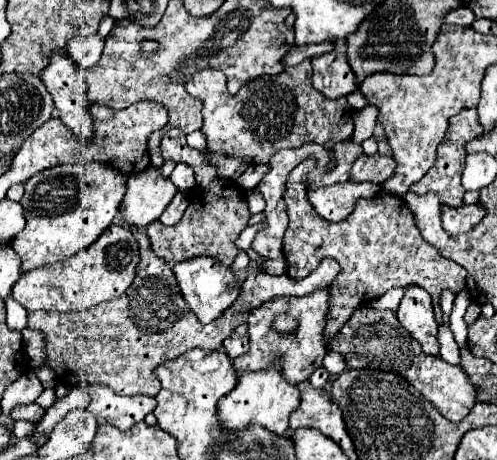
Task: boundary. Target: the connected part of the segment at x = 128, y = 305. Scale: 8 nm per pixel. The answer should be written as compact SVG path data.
M132 227L132 233L140 245L140 265L136 269L136 281L126 289L124 295L120 295L118 299L112 301L104 301L102 305L96 305L92 309L84 309L84 311L70 311L70 313L56 313L56 311L32 311L28 313L28 329L36 329L44 333L46 339L46 361L52 367L52 371L56 373L58 381L64 385L76 385L76 381L80 383L104 383L106 387L114 389L118 395L150 395L156 397L160 391L160 381L152 375L152 371L162 365L164 361L170 361L174 357L178 357L184 351L190 351L194 347L202 347L206 351L214 351L222 347L222 341L242 323L246 323L248 311L270 301L272 297L280 297L280 295L308 295L314 289L320 287L328 287L334 277L338 277L340 273L340 265L332 259L332 257L324 257L320 261L320 265L304 279L292 279L286 275L266 275L266 273L250 273L242 285L240 297L236 299L236 305L228 307L214 323L200 323L198 317L188 309L186 301L180 297L174 273L172 273L172 265L166 263L164 259L156 257L150 249L150 241L146 235L138 235L138 231Z

